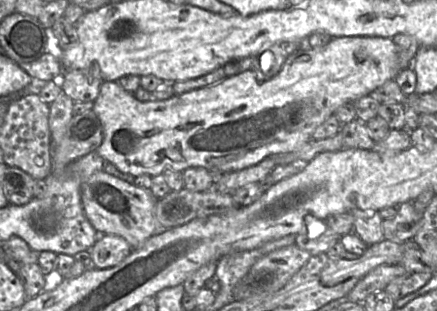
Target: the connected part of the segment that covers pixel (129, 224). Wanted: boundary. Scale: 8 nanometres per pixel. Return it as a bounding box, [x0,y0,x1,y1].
[81,172,162,248]

